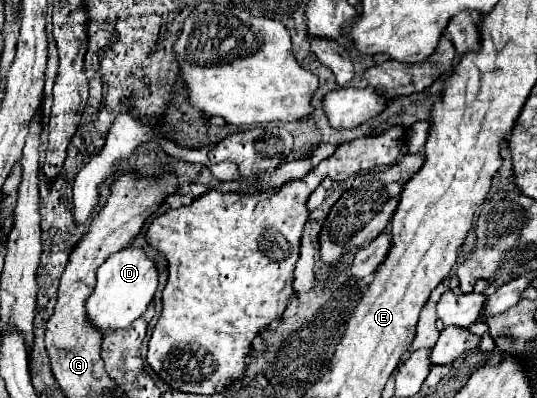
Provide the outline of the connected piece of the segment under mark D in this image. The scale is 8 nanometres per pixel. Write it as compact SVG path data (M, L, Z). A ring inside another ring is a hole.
M126 246L114 254L110 254L108 260L98 268L98 284L86 304L88 318L100 332L126 328L138 316L142 316L146 312L146 306L152 302L156 288L158 288L156 260L148 258L142 248Z

